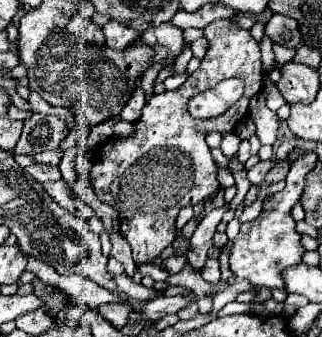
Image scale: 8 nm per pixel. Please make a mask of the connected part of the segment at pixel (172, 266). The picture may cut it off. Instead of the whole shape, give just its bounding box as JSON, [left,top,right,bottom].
[162,254,187,275]

